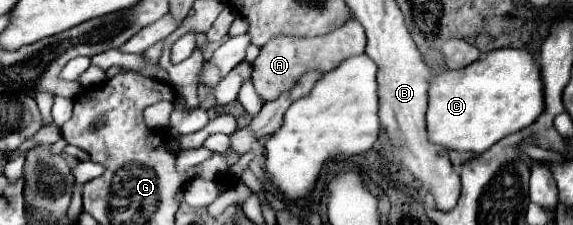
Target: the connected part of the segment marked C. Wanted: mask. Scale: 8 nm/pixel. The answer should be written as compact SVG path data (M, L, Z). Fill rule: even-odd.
M497 49L481 55L471 67L441 71L429 79L427 135L431 143L459 153L481 155L505 135L521 131L543 111L539 69L525 49Z

